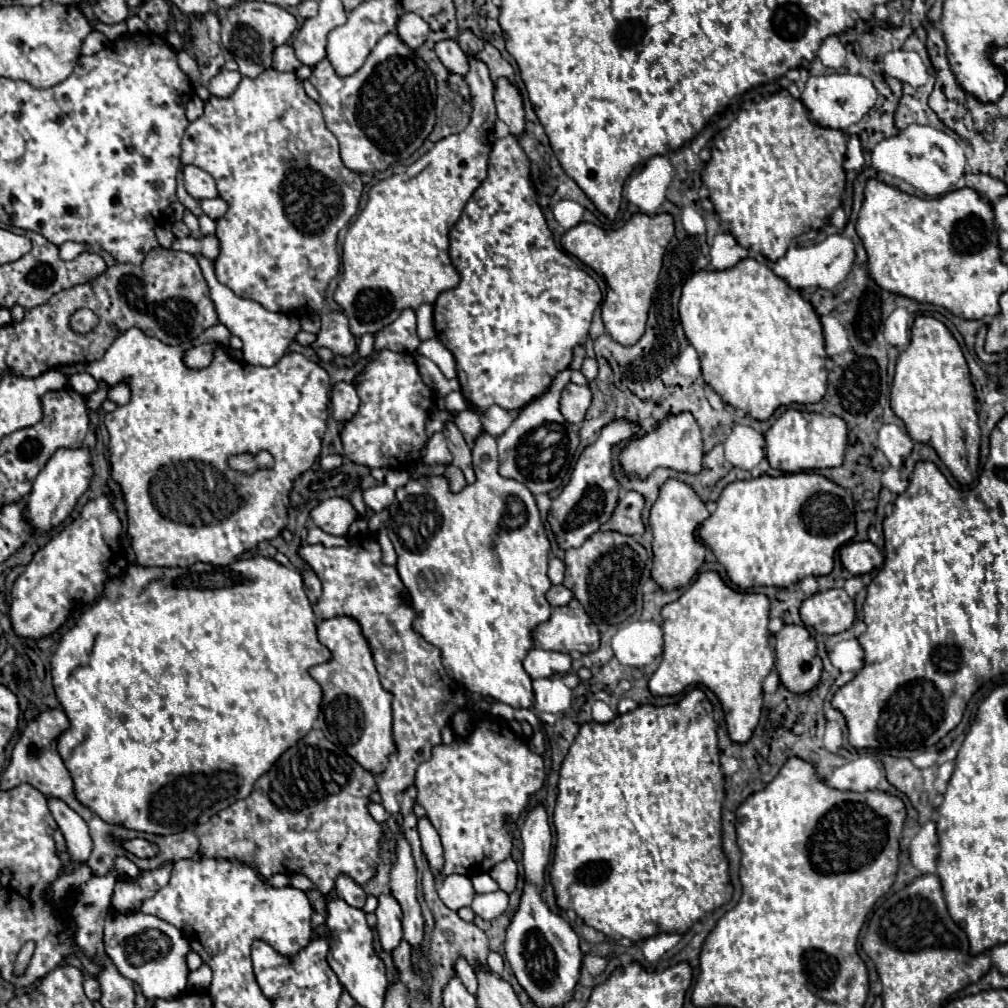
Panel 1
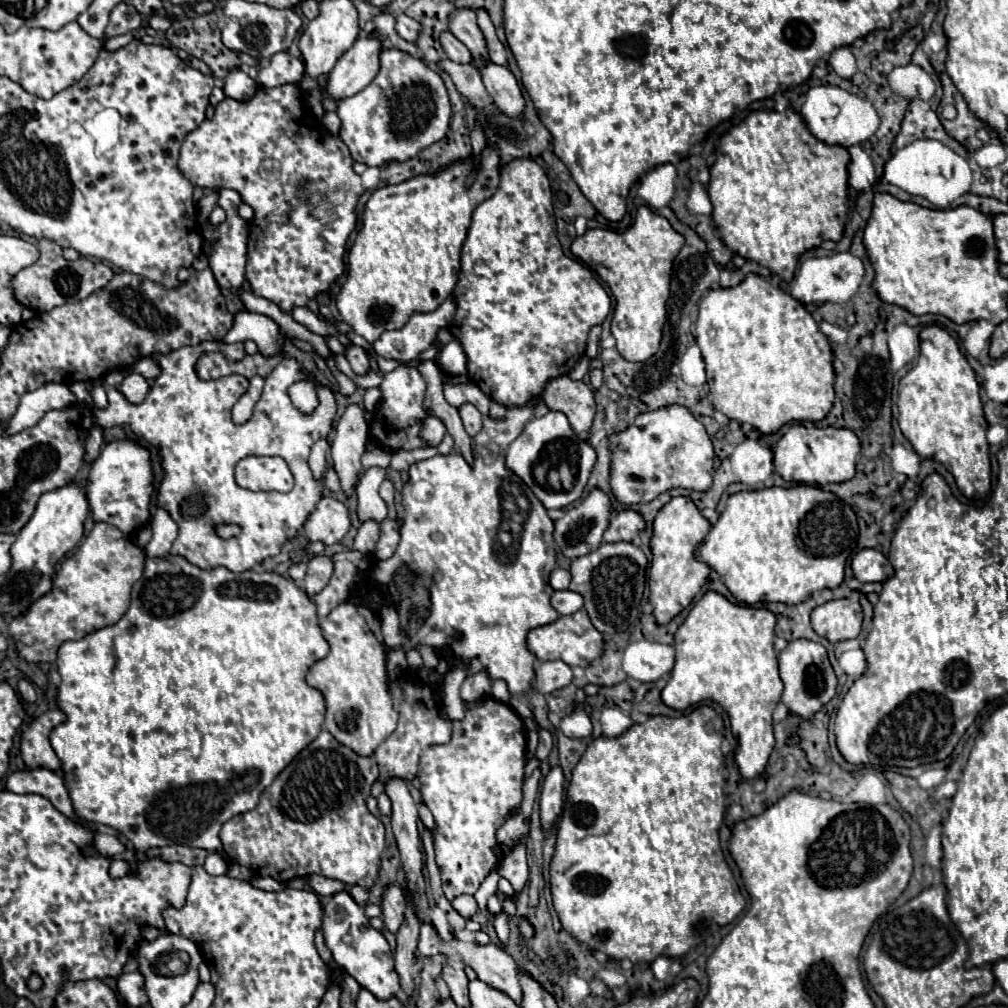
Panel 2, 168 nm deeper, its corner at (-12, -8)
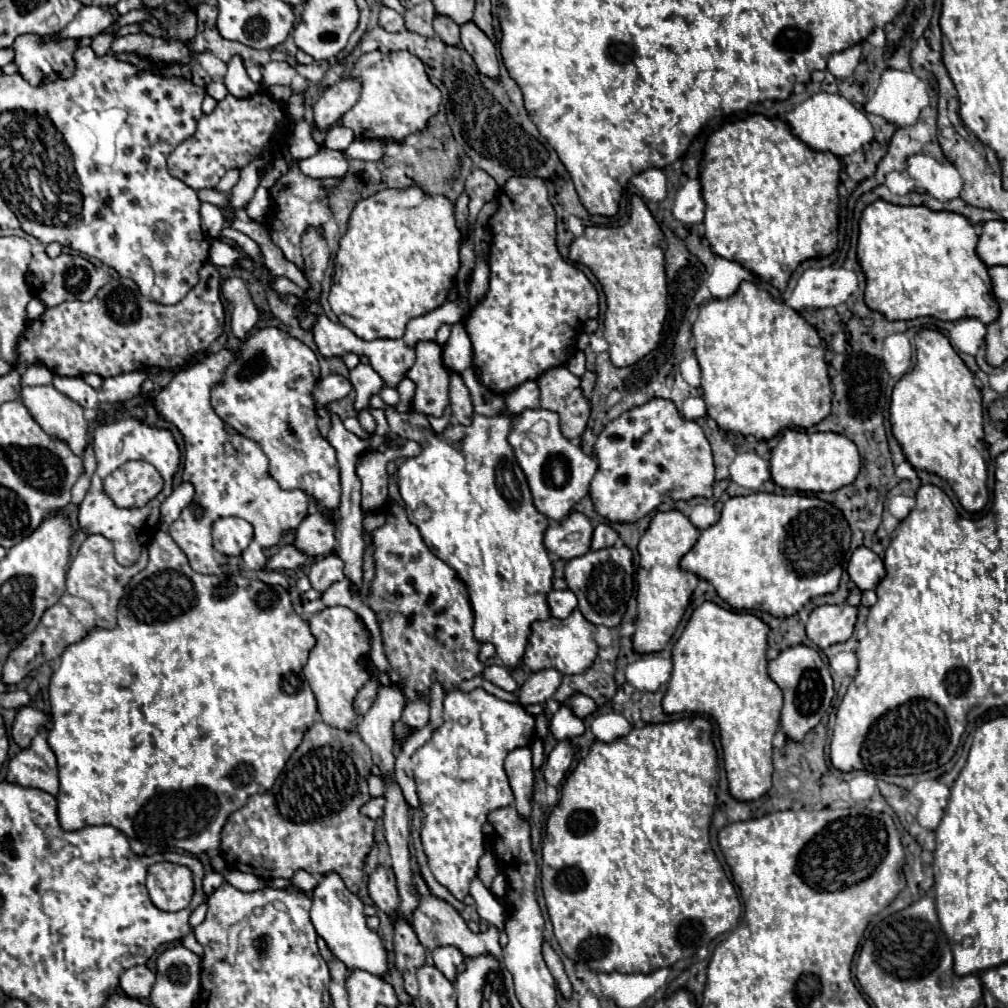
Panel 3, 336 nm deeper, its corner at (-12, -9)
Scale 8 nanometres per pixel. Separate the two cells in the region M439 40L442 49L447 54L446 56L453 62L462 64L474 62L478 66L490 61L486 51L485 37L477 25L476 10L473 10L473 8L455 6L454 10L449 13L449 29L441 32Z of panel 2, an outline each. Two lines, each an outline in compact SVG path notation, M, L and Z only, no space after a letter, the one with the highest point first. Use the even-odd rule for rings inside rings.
M455 6L449 13L448 30L469 48L475 65L486 64L486 61L490 61L486 51L485 37L477 25L476 10Z
M448 29L441 32L439 35L439 40L442 49L446 52L446 56L449 60L462 64L472 63L474 61L469 48L467 48L461 40L455 38L453 33Z

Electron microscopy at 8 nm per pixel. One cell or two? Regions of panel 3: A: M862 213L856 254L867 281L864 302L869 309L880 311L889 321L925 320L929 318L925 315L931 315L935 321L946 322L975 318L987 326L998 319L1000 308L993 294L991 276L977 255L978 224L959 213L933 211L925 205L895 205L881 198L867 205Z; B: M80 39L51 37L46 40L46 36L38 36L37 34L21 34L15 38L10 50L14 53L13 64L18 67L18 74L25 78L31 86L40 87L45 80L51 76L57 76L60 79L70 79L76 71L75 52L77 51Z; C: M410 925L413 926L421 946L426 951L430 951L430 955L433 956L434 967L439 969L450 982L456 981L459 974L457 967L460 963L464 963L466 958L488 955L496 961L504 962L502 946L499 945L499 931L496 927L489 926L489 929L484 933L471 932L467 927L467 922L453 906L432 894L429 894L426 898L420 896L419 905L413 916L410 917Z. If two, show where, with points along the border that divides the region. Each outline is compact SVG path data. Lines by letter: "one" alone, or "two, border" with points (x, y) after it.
A: one
B: one
C: two, border (430, 952), (438, 945), (452, 945), (465, 958)

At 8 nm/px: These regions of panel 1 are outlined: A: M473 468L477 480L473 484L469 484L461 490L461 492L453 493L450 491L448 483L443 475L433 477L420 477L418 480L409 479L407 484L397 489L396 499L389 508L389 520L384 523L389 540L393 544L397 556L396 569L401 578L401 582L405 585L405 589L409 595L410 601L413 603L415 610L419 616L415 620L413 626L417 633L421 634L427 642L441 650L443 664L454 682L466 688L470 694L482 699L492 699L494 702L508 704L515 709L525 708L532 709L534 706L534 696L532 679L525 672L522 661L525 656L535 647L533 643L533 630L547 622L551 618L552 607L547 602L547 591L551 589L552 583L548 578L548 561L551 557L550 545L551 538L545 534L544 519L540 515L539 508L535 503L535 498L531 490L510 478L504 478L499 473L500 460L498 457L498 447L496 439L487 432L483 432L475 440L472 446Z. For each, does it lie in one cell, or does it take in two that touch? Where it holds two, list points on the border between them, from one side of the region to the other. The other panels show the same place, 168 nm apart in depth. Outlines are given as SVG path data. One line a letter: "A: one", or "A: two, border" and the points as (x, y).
A: one

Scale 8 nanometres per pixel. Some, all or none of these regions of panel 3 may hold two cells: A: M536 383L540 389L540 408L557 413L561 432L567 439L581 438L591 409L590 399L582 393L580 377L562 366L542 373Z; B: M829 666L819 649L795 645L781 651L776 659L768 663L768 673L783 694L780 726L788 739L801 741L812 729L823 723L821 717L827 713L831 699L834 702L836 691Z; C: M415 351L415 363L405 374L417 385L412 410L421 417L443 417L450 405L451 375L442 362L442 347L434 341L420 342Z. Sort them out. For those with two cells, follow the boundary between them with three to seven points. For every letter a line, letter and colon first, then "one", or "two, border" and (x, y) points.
A: one
B: one
C: one

